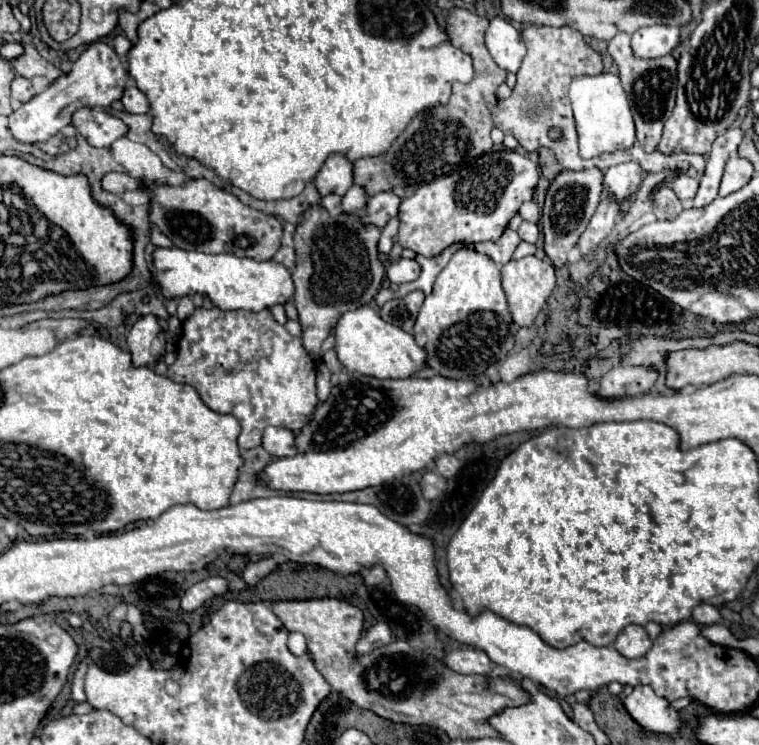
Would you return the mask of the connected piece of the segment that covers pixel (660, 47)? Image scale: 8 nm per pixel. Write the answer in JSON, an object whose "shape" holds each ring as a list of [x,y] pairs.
{"shape":[[[647,26],[633,34],[631,48],[637,58],[659,58],[671,54],[679,42],[679,32],[677,26]]]}

